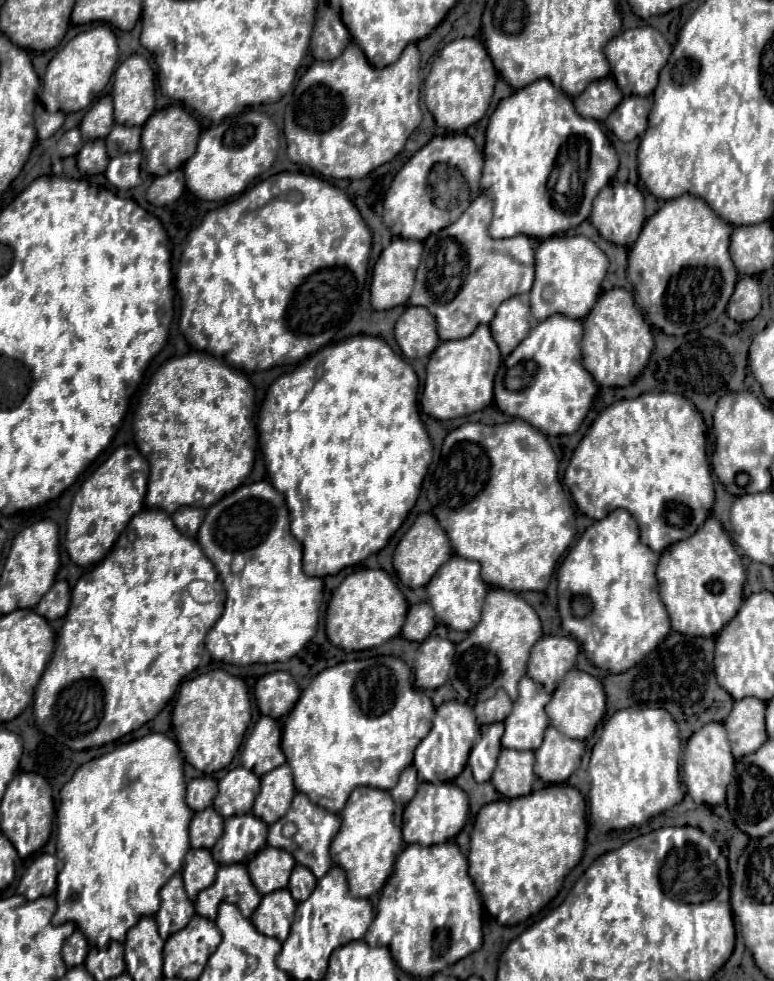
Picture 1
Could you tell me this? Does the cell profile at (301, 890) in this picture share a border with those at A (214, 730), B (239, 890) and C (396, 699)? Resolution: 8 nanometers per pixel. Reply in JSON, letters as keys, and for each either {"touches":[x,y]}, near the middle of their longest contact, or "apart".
{"A":"apart","B":"apart","C":"apart"}

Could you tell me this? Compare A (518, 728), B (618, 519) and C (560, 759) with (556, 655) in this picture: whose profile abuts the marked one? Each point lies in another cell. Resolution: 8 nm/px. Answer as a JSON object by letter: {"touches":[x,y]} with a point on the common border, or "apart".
{"A":{"touches":[539,684]},"B":{"touches":[575,640]},"C":"apart"}

